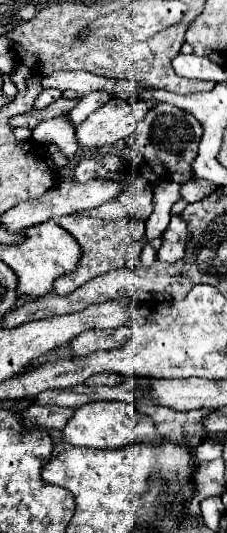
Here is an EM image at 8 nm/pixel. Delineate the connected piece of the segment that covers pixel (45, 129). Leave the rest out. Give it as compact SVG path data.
M67 113L59 115L59 117L51 119L51 121L43 121L41 125L37 125L33 129L33 139L35 141L41 141L41 139L53 141L53 143L57 143L61 147L61 151L65 155L73 155L79 149L79 145L75 141L75 129L69 123Z

